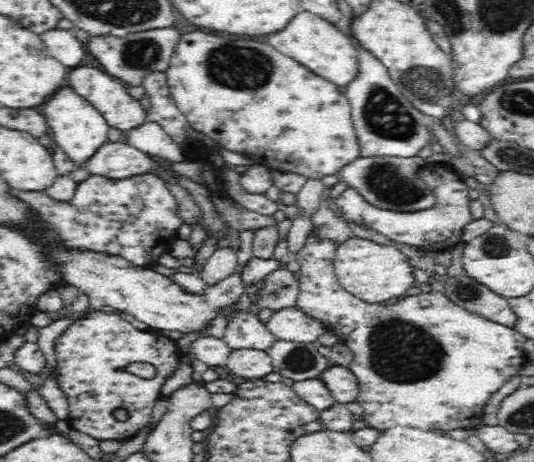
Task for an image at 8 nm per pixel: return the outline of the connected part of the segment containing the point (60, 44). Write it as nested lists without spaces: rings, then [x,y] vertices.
[[[59,28],[40,34],[42,43],[46,45],[48,53],[60,63],[63,63],[68,70],[82,63],[84,49],[82,43],[74,37],[72,31],[60,31]]]

